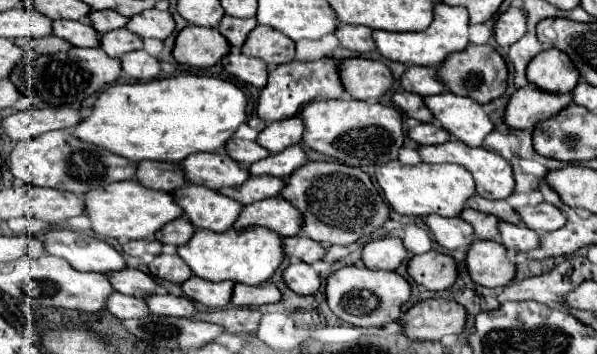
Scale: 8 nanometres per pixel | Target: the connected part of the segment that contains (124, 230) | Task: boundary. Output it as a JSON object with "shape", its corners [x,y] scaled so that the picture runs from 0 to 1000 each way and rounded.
{"shape":[[[228,506],[157,534],[144,551],[141,573],[144,573],[144,607],[154,624],[154,647],[164,664],[178,664],[191,675],[258,675],[261,653],[275,630],[308,607],[302,579],[288,568],[288,545],[248,534],[235,523]]]}

